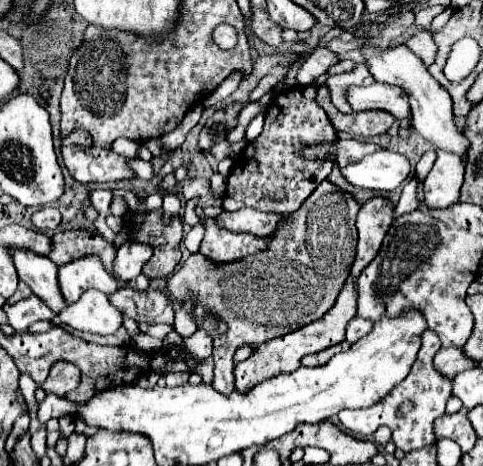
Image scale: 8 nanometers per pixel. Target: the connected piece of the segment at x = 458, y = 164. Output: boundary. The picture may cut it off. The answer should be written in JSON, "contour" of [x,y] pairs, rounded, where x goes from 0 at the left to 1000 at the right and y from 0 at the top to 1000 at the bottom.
{"contour":[[[907,320],[899,358],[878,384],[878,436],[894,448],[940,440],[957,401],[957,376],[957,341],[940,328]]]}

